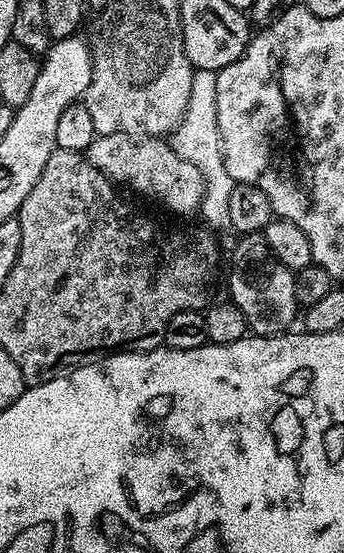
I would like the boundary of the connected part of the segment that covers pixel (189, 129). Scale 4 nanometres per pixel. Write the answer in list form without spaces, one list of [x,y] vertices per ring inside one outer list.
[[[211,70],[194,71],[191,82],[191,98],[187,102],[187,110],[183,114],[183,118],[171,133],[171,143],[175,154],[179,154],[179,158],[191,162],[191,166],[195,166],[195,170],[199,170],[199,174],[204,178],[205,196],[201,200],[199,216],[206,220],[202,221],[214,233],[221,234],[221,231],[231,229],[231,214],[227,211],[227,202],[231,198],[231,190],[235,181],[231,178],[231,174],[227,174],[225,155],[221,145],[219,118],[215,110],[216,81],[216,72]]]

